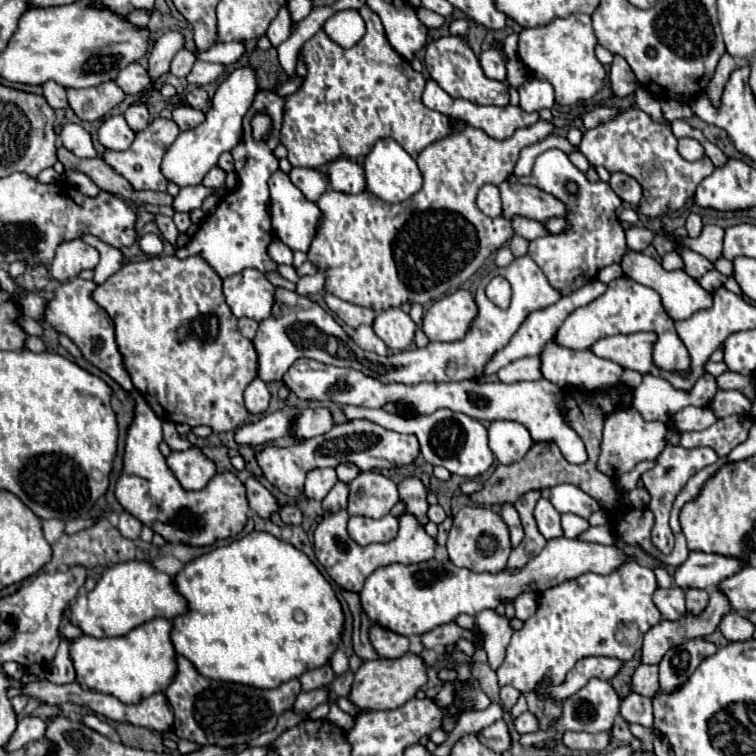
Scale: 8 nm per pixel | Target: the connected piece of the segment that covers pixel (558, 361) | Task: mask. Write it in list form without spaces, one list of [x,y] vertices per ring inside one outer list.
[[[553,340],[547,342],[547,346],[541,352],[541,370],[549,382],[553,382],[561,388],[577,388],[577,390],[587,390],[587,392],[593,392],[607,384],[615,384],[621,380],[621,374],[623,374],[623,368],[611,360],[599,358],[589,350],[575,352],[575,350],[557,346]]]

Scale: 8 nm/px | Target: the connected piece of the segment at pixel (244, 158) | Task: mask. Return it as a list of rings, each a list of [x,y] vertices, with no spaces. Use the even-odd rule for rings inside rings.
[[[271,90],[257,92],[257,96],[249,108],[249,114],[243,120],[241,142],[231,150],[231,154],[235,158],[235,172],[239,176],[239,186],[235,190],[231,190],[223,198],[223,204],[219,204],[217,210],[205,218],[205,222],[201,224],[197,234],[183,248],[177,250],[177,254],[175,254],[177,258],[201,254],[221,278],[227,278],[229,274],[237,274],[245,268],[257,268],[263,274],[277,272],[277,264],[267,254],[267,246],[273,240],[267,180],[279,168],[279,160],[275,158],[273,150],[281,144],[279,136],[281,136],[281,124],[283,124],[283,114],[285,114],[285,102],[287,102],[287,98],[279,96],[277,92],[271,92]],[[259,110],[265,110],[273,120],[271,136],[265,142],[253,142],[251,130],[249,130],[249,118]]]

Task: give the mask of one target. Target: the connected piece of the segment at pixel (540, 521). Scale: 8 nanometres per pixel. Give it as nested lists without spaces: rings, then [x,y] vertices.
[[[541,498],[541,500],[537,502],[537,506],[535,506],[533,516],[535,516],[535,522],[537,522],[537,530],[539,530],[547,540],[561,536],[561,524],[559,524],[561,514],[553,508],[553,504],[551,504],[549,500]]]

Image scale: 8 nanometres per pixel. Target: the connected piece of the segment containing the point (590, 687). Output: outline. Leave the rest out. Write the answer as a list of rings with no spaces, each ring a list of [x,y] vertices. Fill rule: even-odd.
[[[591,678],[579,692],[575,692],[573,696],[565,698],[561,704],[561,716],[549,724],[547,730],[539,730],[535,734],[525,734],[521,736],[521,744],[523,746],[537,746],[537,744],[545,744],[549,740],[561,740],[561,736],[565,732],[609,732],[615,716],[619,714],[619,696],[615,694],[615,690],[611,688],[611,684],[607,680],[601,678]]]

